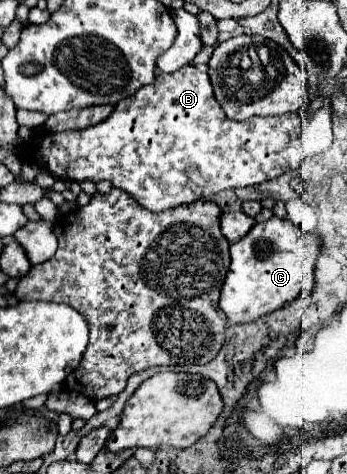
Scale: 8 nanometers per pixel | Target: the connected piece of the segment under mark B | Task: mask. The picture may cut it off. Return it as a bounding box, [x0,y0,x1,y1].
[19,64,331,212]

